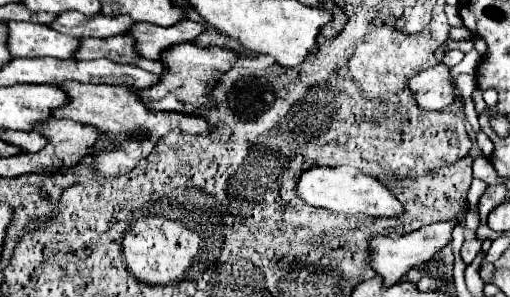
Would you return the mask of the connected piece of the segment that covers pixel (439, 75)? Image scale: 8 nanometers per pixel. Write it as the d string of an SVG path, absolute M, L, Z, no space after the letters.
M445 64L431 66L409 80L411 92L421 108L441 110L453 104L455 88L451 82L451 70Z

